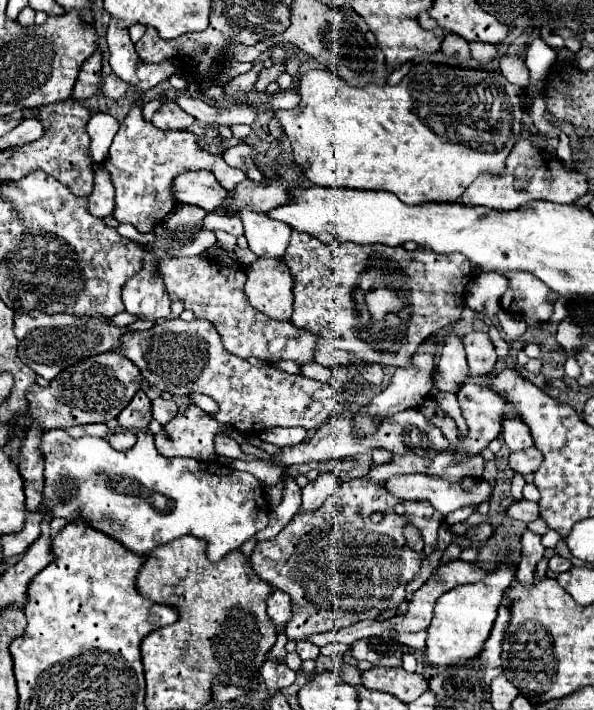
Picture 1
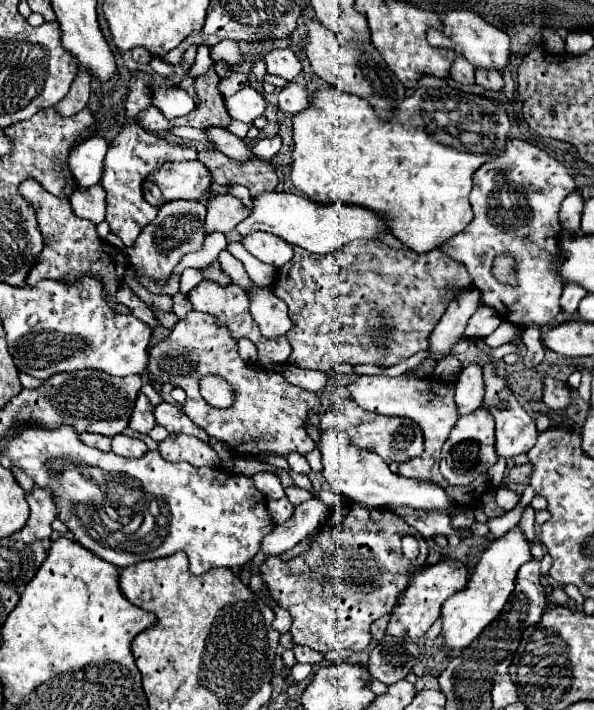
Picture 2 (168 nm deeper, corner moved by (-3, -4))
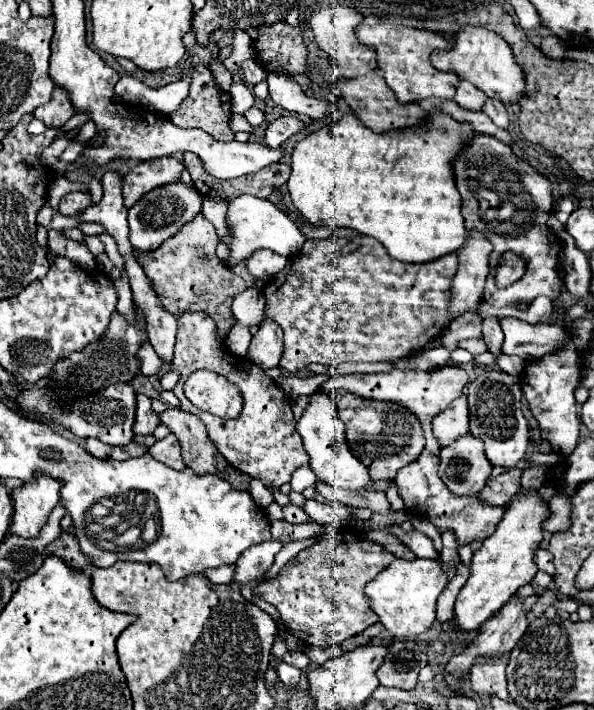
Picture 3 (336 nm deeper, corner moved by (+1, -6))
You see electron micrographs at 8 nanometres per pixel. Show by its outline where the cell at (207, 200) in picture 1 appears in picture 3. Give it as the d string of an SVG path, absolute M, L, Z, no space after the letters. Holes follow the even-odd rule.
M155 158L139 162L123 176L123 204L131 208L151 188L179 180L183 164L175 158Z

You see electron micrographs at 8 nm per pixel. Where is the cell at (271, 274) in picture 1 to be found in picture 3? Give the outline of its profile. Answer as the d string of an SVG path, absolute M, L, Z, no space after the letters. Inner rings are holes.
M269 318L263 320L259 332L253 336L247 348L247 360L257 364L259 368L277 368L283 354L283 330Z

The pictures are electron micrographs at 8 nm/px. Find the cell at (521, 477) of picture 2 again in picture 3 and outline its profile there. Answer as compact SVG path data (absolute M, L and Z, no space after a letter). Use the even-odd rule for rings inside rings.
M511 468L497 478L491 478L483 490L477 494L481 502L491 506L505 506L521 488L521 470Z

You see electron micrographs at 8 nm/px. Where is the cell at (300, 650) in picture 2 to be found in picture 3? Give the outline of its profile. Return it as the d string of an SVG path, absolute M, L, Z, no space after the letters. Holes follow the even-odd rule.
M285 652L285 654L281 656L281 660L293 664L293 666L297 666L297 668L305 668L305 666L309 664L309 658L307 658L303 652Z

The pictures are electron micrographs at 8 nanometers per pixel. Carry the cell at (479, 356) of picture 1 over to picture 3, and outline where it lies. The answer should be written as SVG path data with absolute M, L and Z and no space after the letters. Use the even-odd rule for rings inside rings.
M461 396L459 400L453 400L453 404L435 416L433 420L433 434L441 448L449 446L457 438L465 436L469 432L467 428L467 398Z

